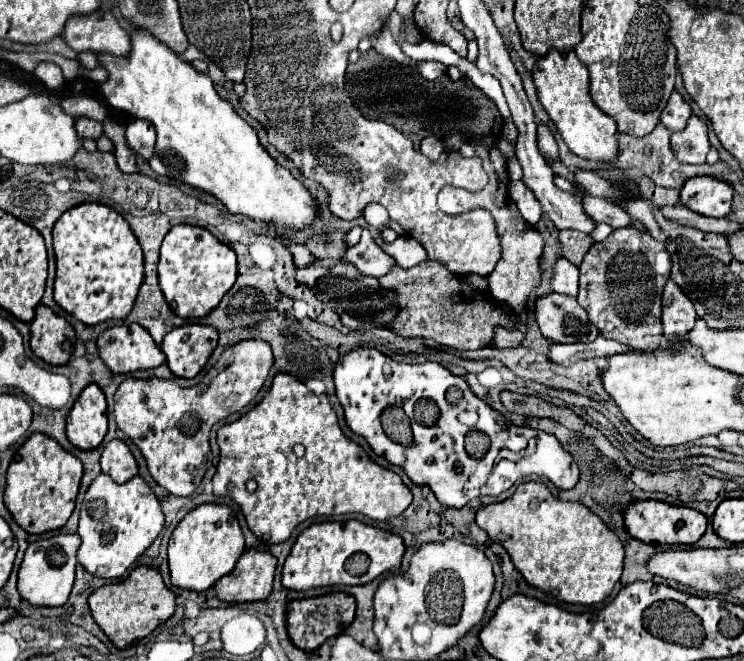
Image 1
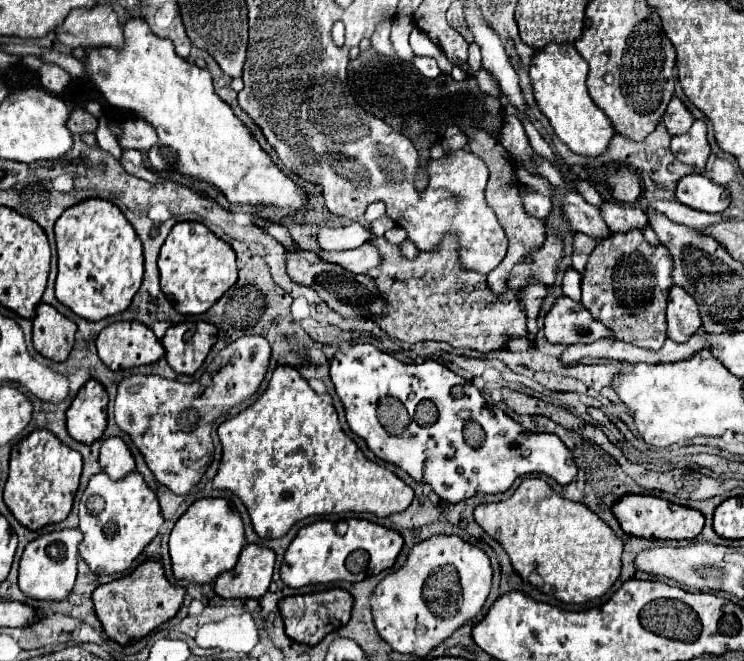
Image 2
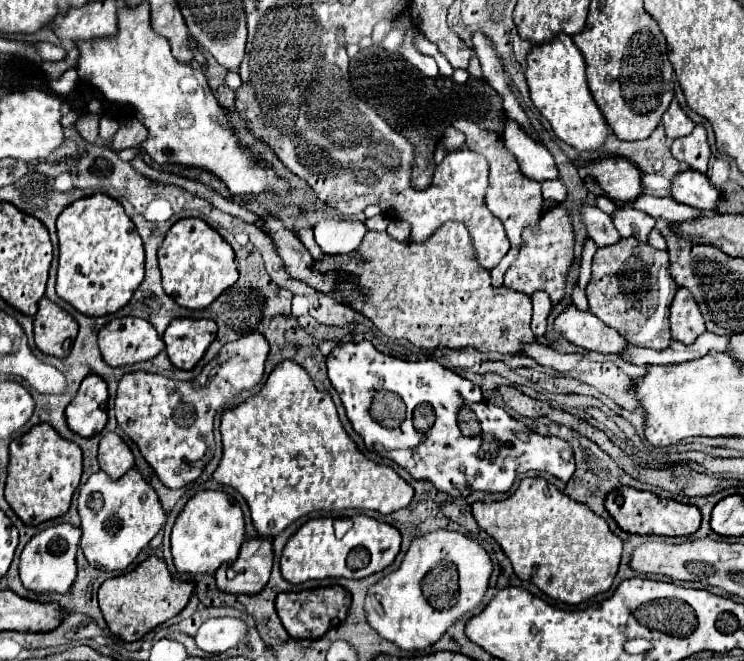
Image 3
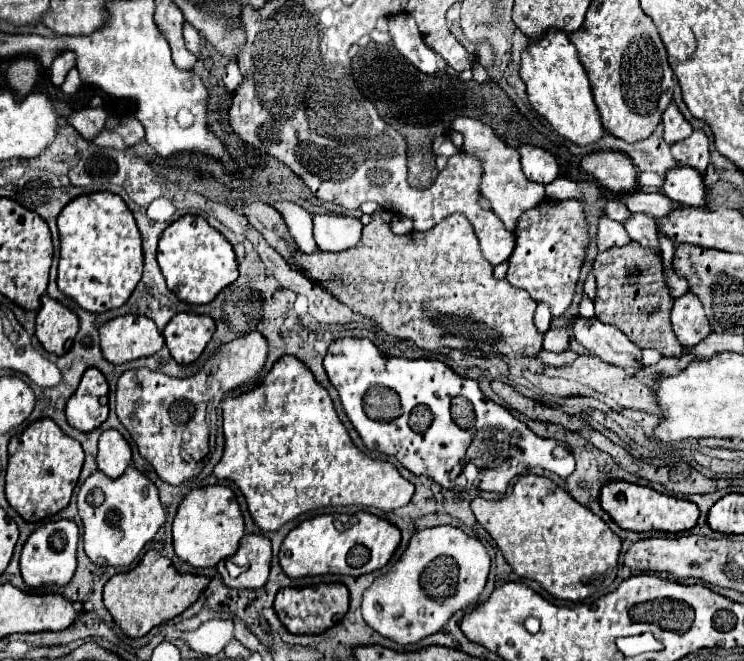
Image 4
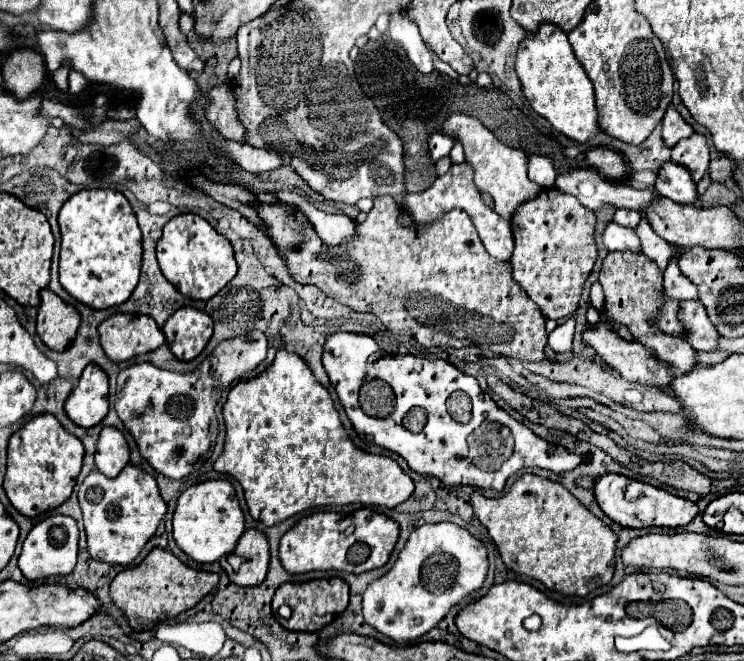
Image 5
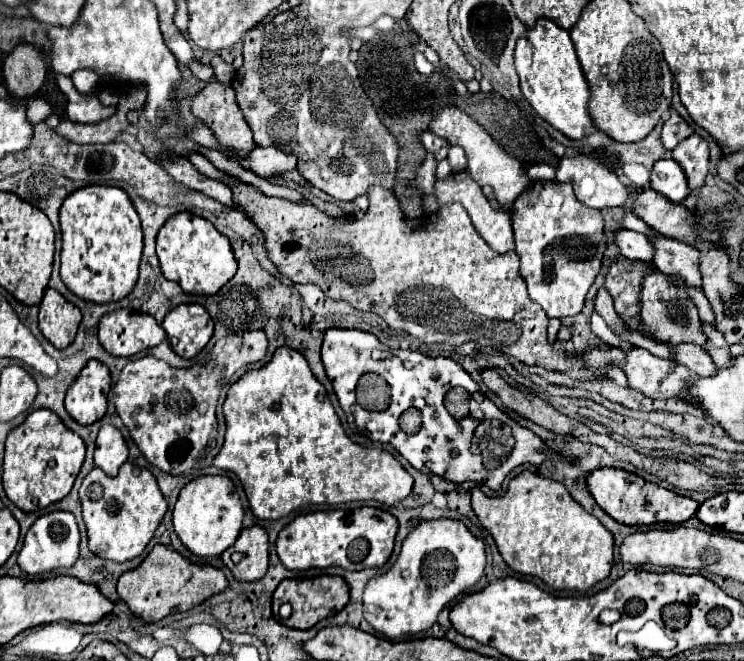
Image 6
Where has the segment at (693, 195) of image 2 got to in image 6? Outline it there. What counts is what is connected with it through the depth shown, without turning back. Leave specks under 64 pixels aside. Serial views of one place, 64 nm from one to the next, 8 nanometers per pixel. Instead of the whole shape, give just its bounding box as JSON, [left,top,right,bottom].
[650,160,688,202]

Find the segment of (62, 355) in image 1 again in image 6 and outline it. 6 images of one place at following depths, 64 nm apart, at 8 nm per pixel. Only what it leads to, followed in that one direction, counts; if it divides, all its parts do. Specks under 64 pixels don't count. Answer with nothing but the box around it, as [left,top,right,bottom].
[40,288,82,348]

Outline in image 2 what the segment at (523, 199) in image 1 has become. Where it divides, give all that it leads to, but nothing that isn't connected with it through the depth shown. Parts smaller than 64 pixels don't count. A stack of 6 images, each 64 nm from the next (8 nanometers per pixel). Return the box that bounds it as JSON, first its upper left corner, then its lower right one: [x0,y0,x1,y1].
[522,188,554,220]

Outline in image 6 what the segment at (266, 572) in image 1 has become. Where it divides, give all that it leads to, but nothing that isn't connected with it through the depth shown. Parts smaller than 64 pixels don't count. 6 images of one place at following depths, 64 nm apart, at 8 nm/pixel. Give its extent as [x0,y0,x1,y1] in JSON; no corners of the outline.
[222,526,268,580]

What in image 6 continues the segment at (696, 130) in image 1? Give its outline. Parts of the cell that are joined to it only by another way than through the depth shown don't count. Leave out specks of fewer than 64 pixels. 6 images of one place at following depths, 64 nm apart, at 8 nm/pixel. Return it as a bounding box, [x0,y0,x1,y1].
[672,134,708,188]

